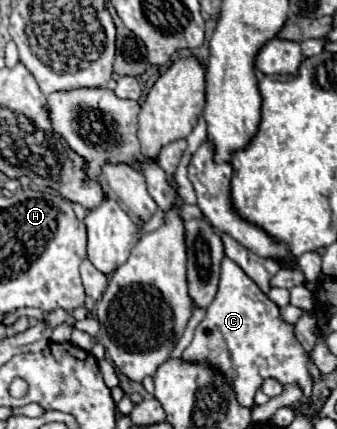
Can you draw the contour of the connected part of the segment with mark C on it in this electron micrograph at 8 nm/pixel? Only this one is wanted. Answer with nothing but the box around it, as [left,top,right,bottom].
[183,259,311,409]

